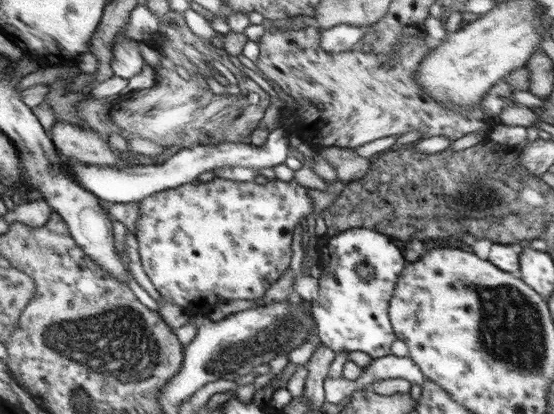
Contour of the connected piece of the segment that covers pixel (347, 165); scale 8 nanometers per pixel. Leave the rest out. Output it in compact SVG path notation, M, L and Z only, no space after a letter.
M333 146L321 148L320 152L334 166L338 179L344 183L364 177L372 166L369 158L356 155L354 149Z

